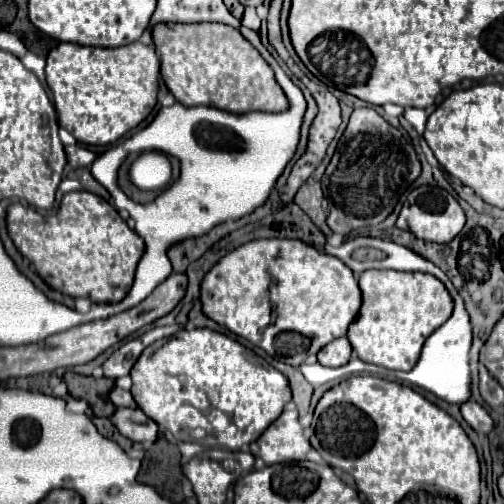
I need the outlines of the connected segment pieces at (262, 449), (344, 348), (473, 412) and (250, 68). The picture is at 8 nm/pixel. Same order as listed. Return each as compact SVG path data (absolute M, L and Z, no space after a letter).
M294 402L286 404L282 416L274 420L256 442L250 444L250 452L254 456L260 456L268 466L278 462L306 460L310 448L312 446L304 436L304 428L298 420Z
M338 338L332 340L330 344L326 344L326 348L322 348L318 352L318 362L322 366L342 366L352 358L352 346L348 342L348 338Z
M468 400L466 404L460 406L460 412L462 412L462 418L464 418L478 434L488 436L488 434L494 430L494 420L492 420L492 416L490 416L490 414L486 412L486 408L480 406L478 402Z
M216 22L200 24L158 24L152 40L162 60L162 76L168 90L184 106L214 106L226 112L284 112L288 98L268 62L236 30Z

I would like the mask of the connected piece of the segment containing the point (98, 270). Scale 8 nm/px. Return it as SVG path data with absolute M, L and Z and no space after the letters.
M86 190L68 192L64 194L64 200L54 214L40 214L38 210L24 206L20 202L14 202L6 210L6 224L8 234L14 240L16 248L30 258L30 262L36 266L38 274L56 290L76 298L88 298L90 302L120 302L132 288L136 264L140 262L144 254L144 240L128 228L128 224L120 218L116 208L108 204L102 196L96 196Z

